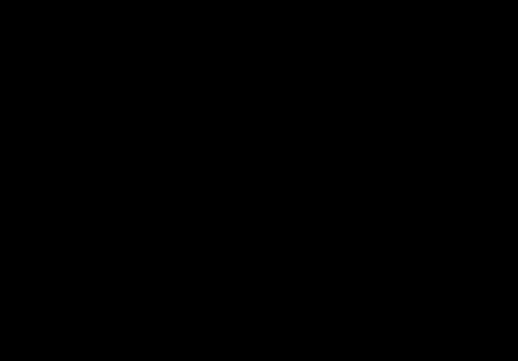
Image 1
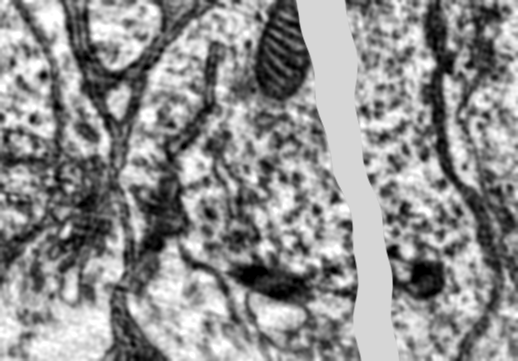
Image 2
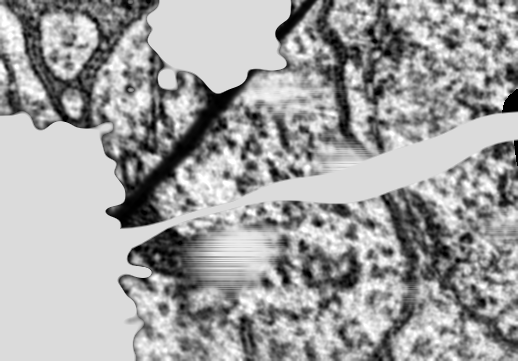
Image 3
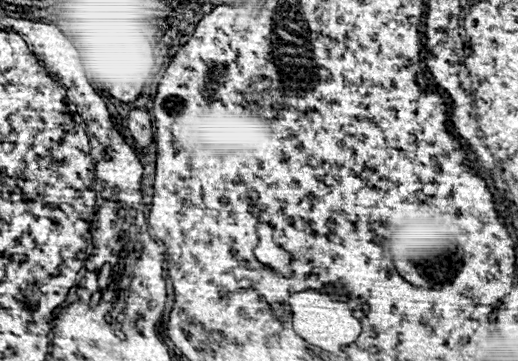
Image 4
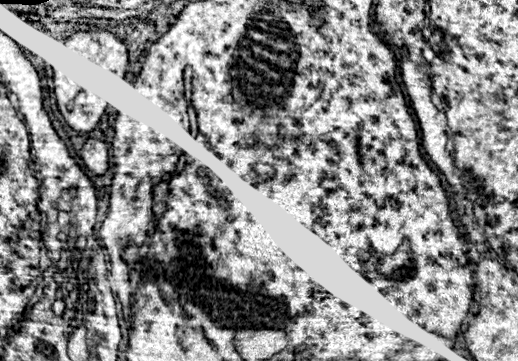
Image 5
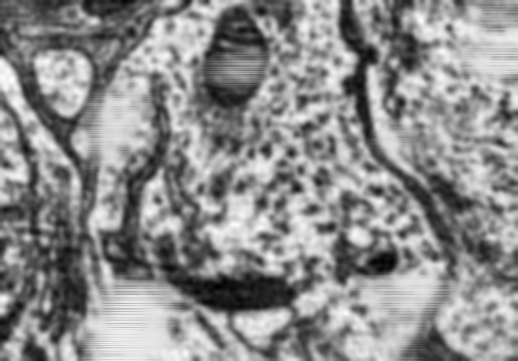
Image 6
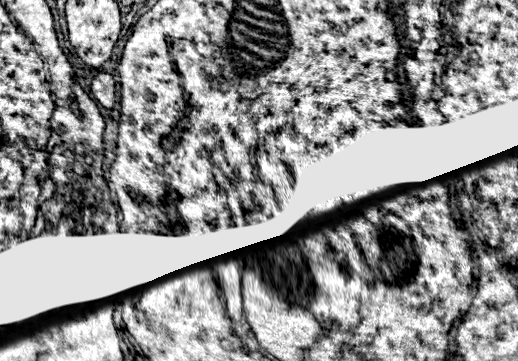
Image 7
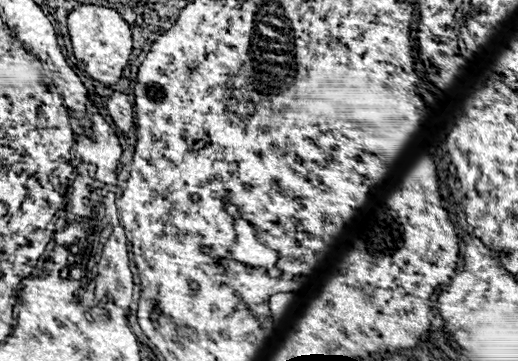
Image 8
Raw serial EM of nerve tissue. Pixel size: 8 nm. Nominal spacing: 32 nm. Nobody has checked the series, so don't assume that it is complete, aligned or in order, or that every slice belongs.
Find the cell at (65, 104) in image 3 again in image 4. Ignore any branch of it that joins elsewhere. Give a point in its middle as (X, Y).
(139, 124)

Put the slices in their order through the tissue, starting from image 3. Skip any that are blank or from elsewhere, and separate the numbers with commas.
3, 5, 6, 2, 7, 8, 4

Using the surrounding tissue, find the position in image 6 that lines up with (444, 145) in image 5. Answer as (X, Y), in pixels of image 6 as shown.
(399, 147)

